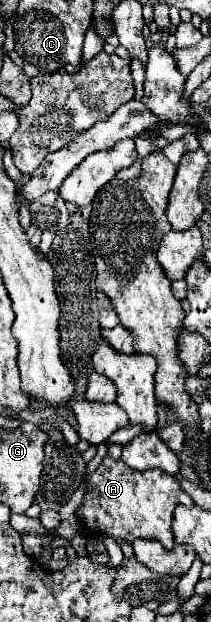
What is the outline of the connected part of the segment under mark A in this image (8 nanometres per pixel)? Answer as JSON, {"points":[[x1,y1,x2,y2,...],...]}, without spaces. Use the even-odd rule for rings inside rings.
{"points":[[106,456,102,460,102,464,90,472,86,476,86,494,84,494,84,502,82,506,76,510,76,516,84,522,82,528,84,532,92,534,92,536,106,536,112,538,116,542,124,540,128,544,132,544,136,538,144,538,144,540,158,540,162,546,166,546,166,550,174,548,174,536,172,536,172,514,174,508,178,504,184,506,192,506,192,498,180,488,178,478,166,474,164,470,130,470,122,460,112,460,110,456]]}

